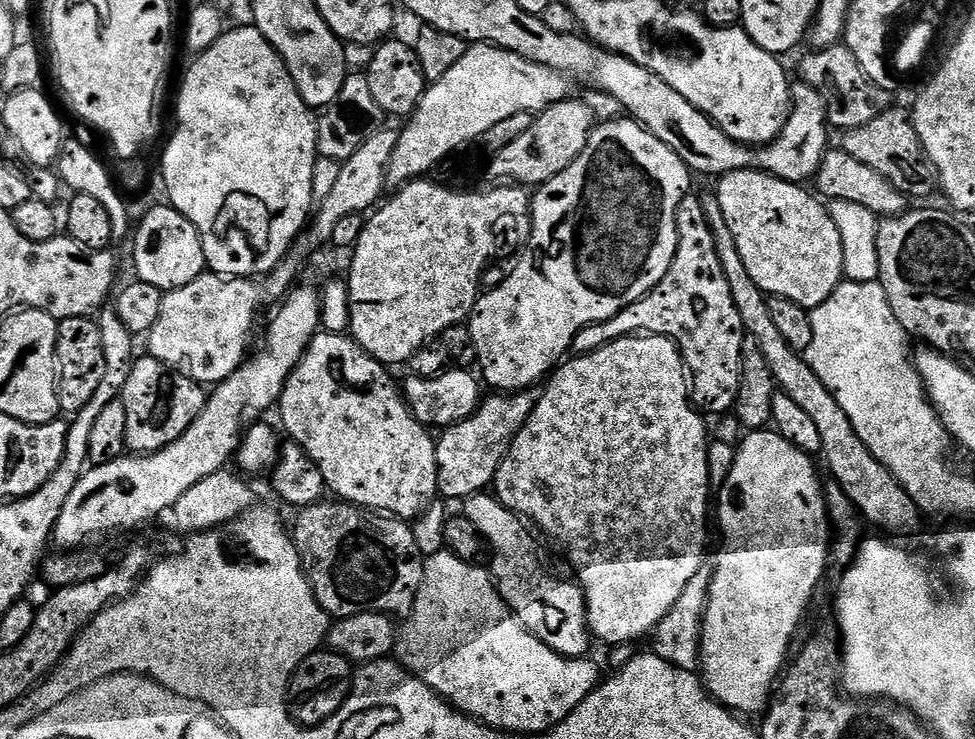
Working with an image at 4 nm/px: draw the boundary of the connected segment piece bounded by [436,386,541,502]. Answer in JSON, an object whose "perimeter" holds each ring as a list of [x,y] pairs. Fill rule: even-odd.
{"perimeter":[[[533,386],[524,389],[523,392],[511,394],[492,394],[492,397],[481,399],[476,413],[465,420],[457,420],[455,424],[447,425],[444,432],[436,440],[436,461],[438,462],[438,486],[437,493],[445,501],[457,500],[463,502],[470,496],[483,493],[495,481],[496,471],[500,469],[500,464],[506,458],[514,438],[526,426],[530,414],[534,414],[534,406],[538,406],[541,389]]]}

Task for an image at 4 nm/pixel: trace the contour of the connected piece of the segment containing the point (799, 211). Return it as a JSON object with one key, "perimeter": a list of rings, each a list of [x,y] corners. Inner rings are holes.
{"perimeter":[[[750,168],[727,172],[719,177],[717,184],[720,185],[714,188],[714,194],[722,206],[722,214],[726,214],[726,226],[730,226],[738,254],[742,254],[742,262],[746,262],[746,270],[757,286],[769,297],[789,300],[809,310],[826,302],[826,298],[830,298],[830,294],[834,294],[834,290],[845,279],[842,238],[838,238],[838,226],[834,226],[834,218],[830,218],[827,207],[815,195],[812,197],[807,187]],[[763,228],[768,236],[756,233]],[[783,228],[792,231],[784,236],[784,256],[780,253],[780,240],[776,237]]]}

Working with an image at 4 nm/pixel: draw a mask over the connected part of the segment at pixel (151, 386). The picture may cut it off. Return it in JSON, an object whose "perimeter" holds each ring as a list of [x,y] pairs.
{"perimeter":[[[152,355],[133,359],[122,393],[126,406],[126,448],[132,454],[157,452],[174,442],[202,414],[206,392],[191,376],[169,368]]]}

